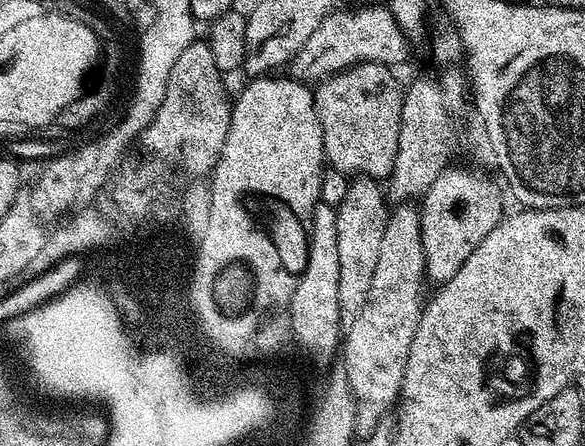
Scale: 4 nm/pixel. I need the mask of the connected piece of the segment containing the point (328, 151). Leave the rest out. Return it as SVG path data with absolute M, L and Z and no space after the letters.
M356 63L347 67L344 77L334 75L334 81L325 79L315 88L316 112L322 125L324 157L328 167L343 171L349 177L368 176L384 181L391 176L394 157L398 153L398 125L404 100L402 83L396 80L392 71L395 70L386 63Z

